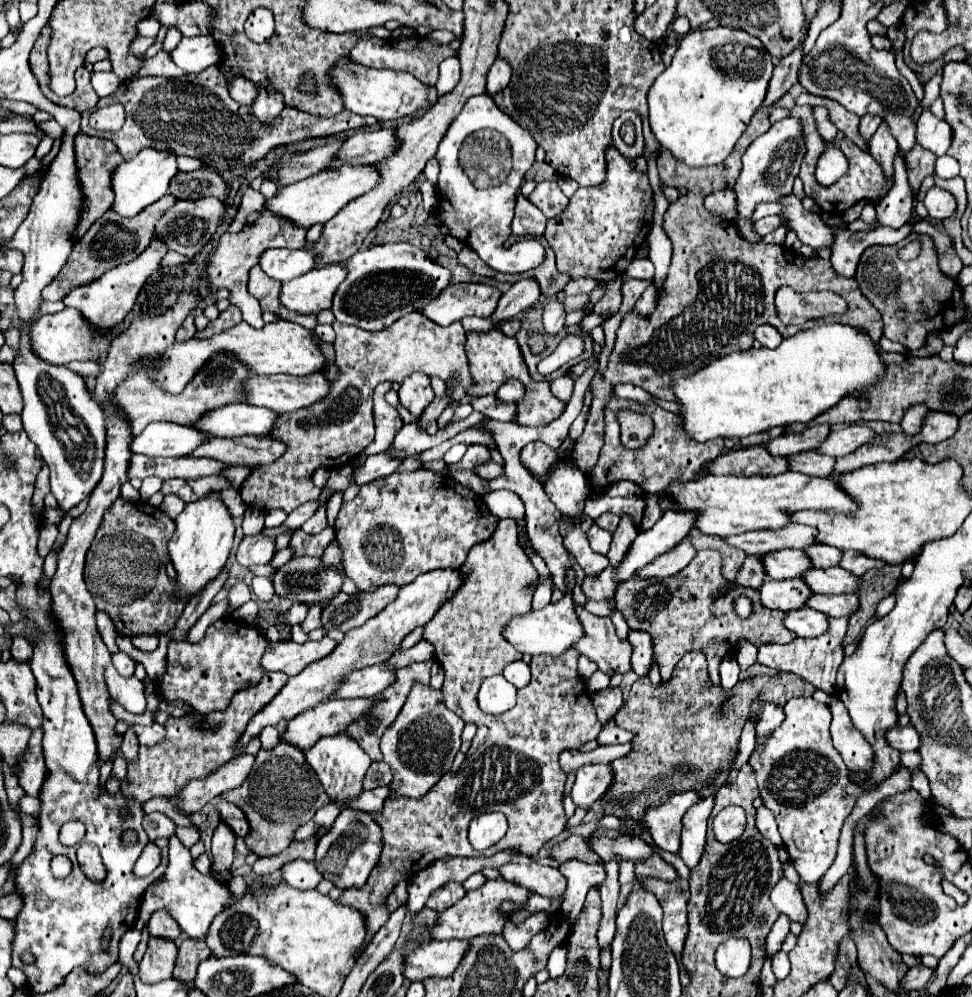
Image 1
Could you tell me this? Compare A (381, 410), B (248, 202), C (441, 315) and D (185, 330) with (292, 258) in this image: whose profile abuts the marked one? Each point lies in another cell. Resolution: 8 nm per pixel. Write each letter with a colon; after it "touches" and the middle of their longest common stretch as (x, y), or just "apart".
A: apart
B: apart
C: apart
D: apart

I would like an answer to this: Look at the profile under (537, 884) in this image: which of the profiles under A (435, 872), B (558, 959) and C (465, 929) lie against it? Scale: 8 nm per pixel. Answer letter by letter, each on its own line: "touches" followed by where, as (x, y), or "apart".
A: touches (507, 862)
B: apart
C: touches (518, 884)

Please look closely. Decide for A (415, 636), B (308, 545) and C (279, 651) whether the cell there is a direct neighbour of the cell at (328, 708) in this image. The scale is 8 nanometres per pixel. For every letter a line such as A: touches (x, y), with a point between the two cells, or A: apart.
A: apart
B: apart
C: apart

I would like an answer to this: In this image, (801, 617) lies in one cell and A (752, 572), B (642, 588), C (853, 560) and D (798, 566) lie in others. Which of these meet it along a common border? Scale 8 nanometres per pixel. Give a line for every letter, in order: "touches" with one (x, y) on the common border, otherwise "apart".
A: apart
B: touches (786, 627)
C: apart
D: apart

